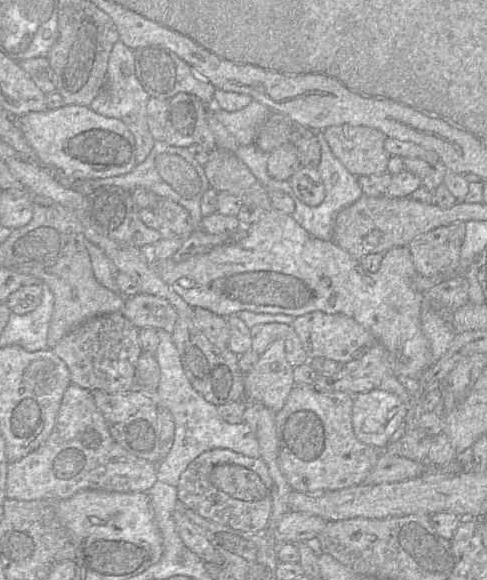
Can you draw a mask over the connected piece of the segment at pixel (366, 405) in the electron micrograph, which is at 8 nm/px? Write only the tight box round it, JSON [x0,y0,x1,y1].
[352,388,409,450]

